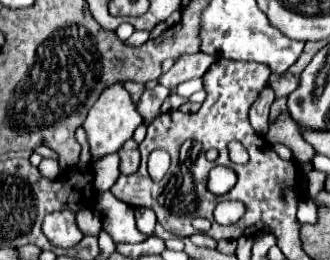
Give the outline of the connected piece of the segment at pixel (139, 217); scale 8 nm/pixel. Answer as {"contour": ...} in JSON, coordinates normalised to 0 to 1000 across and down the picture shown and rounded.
{"contour":[[[412,796],[406,804],[406,827],[412,827],[412,873],[424,896],[436,904],[467,904],[467,873],[473,873],[473,819],[448,796]]]}

